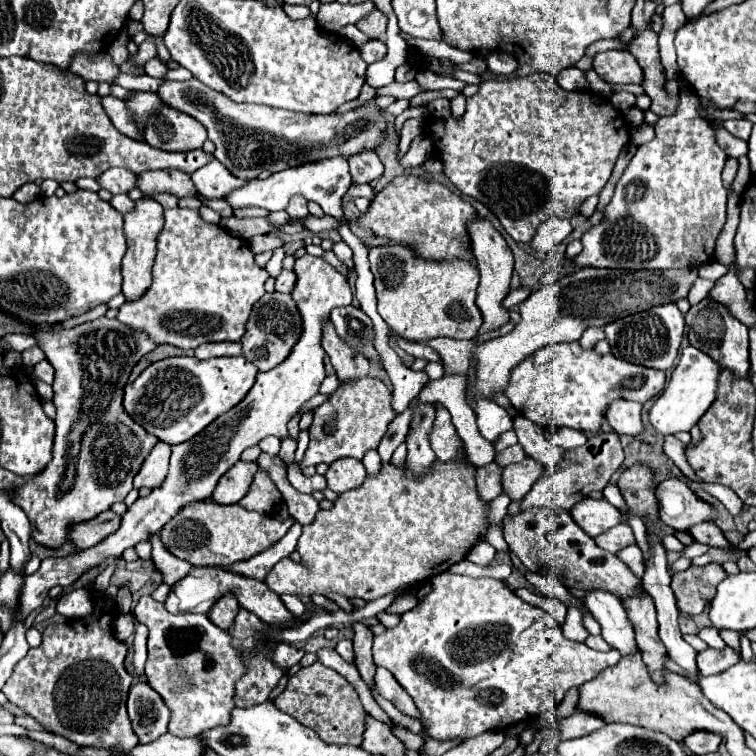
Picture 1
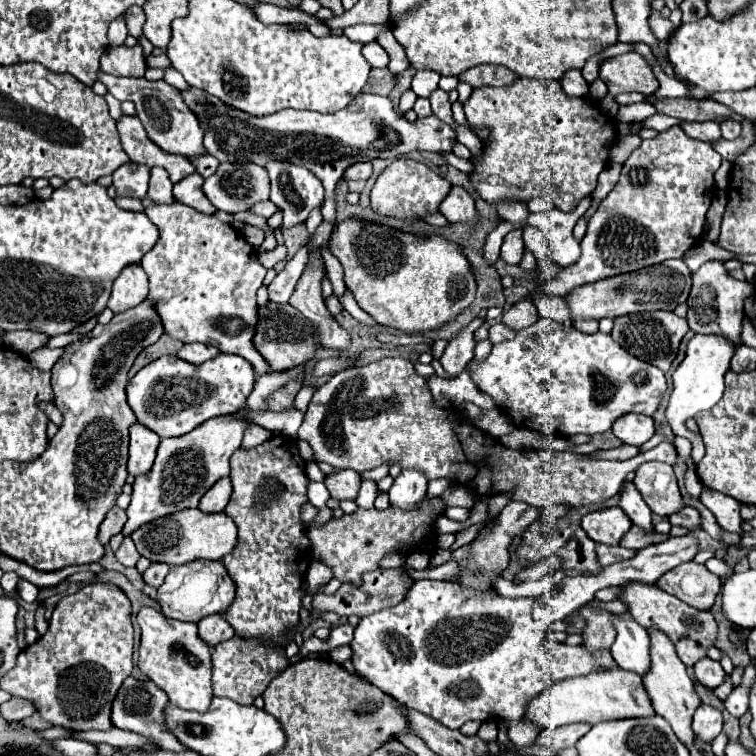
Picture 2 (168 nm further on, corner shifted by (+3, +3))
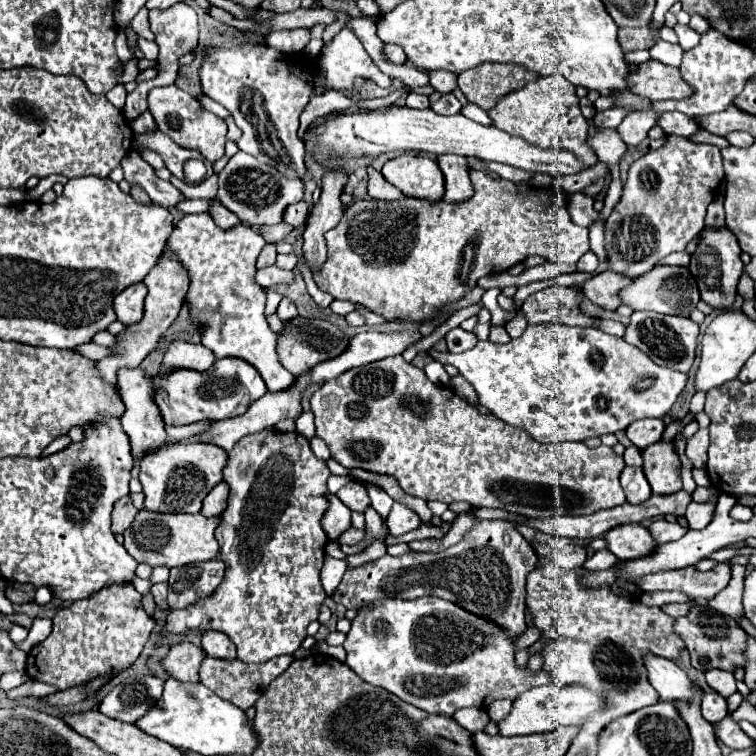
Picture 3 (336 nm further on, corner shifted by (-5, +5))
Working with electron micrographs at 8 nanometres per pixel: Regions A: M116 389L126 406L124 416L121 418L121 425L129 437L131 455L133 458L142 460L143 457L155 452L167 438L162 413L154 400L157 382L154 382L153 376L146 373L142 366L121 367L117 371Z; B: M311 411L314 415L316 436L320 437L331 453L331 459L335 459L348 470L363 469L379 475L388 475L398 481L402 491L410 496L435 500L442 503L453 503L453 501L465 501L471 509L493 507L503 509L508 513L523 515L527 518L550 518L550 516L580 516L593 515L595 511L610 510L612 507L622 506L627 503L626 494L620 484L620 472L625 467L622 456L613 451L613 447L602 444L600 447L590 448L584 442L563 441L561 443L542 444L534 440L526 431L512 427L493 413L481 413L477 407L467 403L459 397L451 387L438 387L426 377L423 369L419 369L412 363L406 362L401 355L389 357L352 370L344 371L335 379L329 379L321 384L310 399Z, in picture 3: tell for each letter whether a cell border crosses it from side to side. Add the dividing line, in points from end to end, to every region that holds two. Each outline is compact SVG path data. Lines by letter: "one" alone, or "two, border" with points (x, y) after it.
A: one
B: one

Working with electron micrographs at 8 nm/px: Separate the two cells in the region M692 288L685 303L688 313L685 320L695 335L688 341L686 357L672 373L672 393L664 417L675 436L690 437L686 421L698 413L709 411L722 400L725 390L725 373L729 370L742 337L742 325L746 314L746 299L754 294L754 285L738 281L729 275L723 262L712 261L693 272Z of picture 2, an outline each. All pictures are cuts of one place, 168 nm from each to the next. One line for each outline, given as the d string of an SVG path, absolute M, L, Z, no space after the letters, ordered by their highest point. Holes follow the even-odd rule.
M712 261L702 265L693 272L692 288L685 303L688 305L688 313L685 320L690 331L695 334L722 336L731 341L736 348L740 345L742 337L742 325L746 314L744 305L746 299L754 294L754 285L749 281L738 281L729 275L723 262Z
M695 334L686 347L686 357L672 373L672 393L664 417L675 436L690 437L686 421L697 417L698 413L709 411L722 400L725 390L725 373L736 352L731 341L722 336Z

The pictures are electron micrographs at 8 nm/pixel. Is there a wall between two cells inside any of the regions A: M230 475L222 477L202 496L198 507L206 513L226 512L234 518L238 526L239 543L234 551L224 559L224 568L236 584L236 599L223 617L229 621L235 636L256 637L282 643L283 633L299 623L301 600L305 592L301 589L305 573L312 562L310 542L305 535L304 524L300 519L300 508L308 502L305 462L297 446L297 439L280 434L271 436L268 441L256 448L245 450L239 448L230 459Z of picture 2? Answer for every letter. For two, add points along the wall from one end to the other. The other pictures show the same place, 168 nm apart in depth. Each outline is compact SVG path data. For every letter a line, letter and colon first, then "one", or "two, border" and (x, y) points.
A: two, border (229, 476), (232, 491), (229, 501), (223, 509), (224, 511)

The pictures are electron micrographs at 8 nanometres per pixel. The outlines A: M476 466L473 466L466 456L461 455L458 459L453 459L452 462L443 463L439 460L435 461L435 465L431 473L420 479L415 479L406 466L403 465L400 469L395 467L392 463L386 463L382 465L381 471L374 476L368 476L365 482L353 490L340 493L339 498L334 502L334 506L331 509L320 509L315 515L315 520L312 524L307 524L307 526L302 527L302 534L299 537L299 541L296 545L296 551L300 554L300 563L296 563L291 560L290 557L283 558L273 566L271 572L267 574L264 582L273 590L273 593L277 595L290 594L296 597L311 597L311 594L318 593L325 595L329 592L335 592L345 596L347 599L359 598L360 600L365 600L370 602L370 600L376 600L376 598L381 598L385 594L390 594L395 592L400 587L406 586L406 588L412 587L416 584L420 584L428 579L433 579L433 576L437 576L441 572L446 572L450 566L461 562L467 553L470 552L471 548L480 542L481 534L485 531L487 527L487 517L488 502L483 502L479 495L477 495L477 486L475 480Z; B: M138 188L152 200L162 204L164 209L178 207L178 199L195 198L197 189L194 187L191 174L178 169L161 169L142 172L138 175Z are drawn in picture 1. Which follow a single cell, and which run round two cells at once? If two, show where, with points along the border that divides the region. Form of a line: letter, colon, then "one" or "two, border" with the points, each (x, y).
A: one
B: two, border (148, 195), (153, 192), (168, 192), (178, 198)

